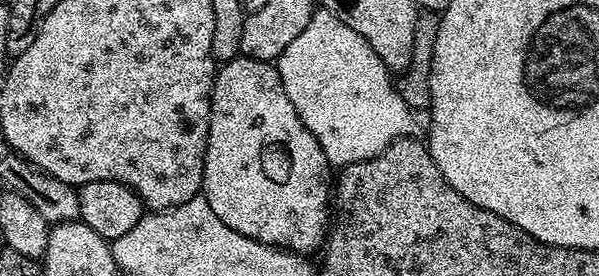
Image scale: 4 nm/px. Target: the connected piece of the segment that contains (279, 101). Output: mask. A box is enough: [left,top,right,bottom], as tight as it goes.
[201,56,331,255]

